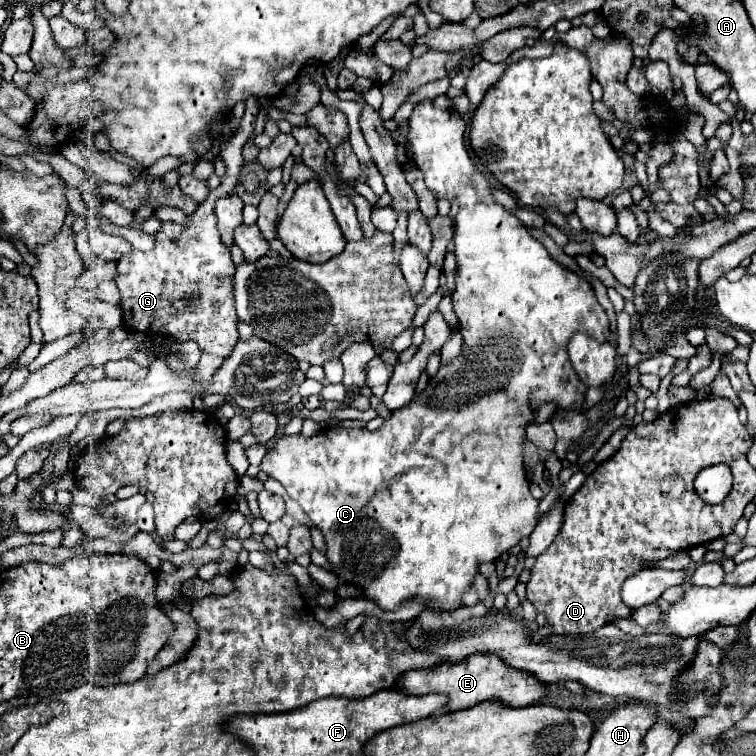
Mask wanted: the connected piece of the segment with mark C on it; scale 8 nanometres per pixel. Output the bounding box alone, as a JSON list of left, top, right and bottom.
[260,100,610,610]

